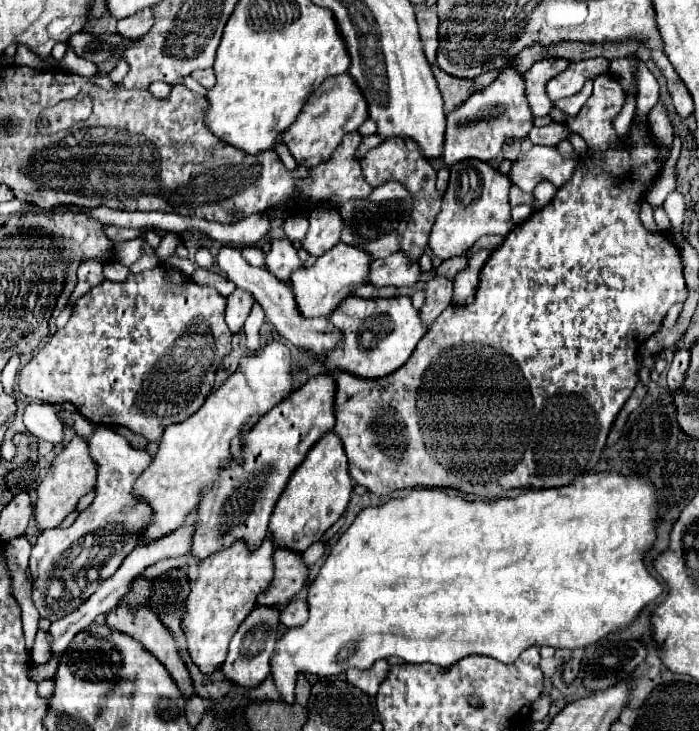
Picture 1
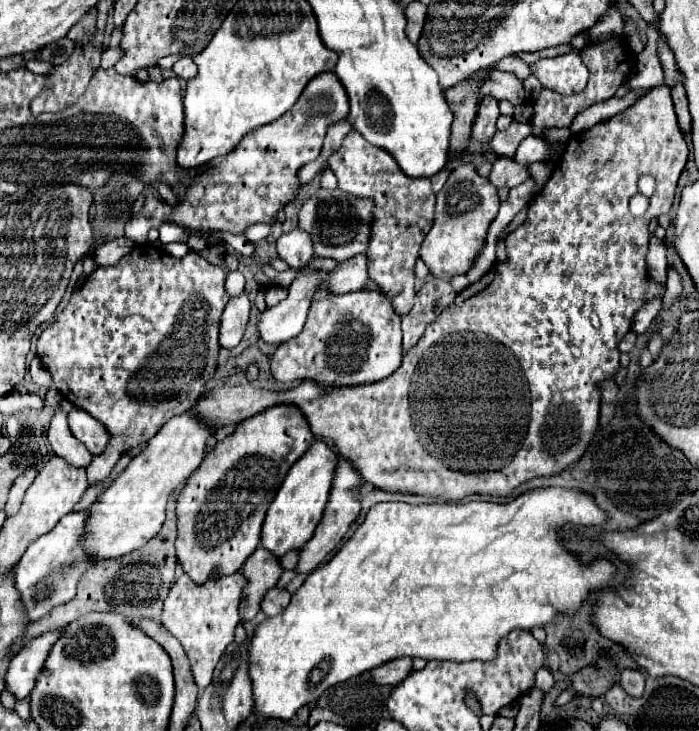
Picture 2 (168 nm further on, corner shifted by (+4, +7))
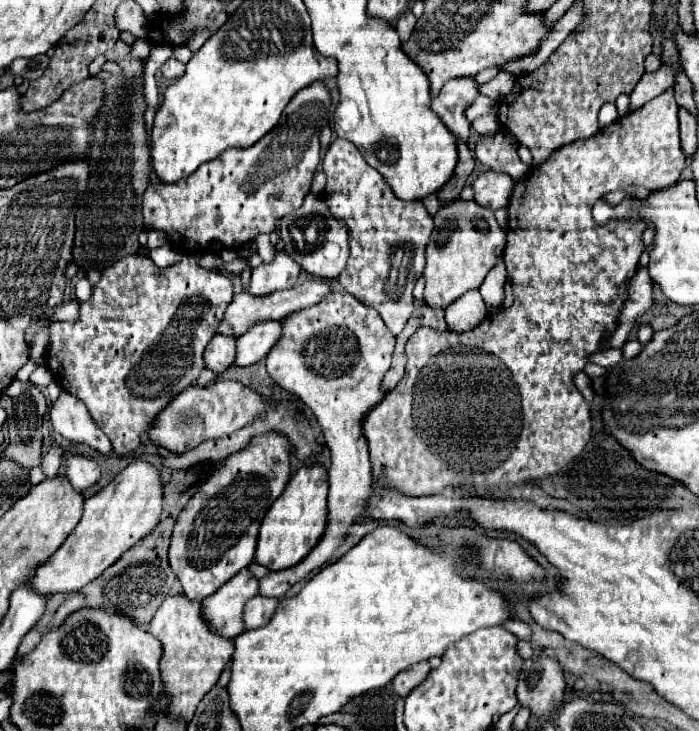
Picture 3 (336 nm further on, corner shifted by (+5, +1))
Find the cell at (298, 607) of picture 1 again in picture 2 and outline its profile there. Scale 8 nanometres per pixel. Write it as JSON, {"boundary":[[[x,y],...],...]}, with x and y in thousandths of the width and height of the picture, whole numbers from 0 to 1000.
{"boundary":[[[392,803],[375,819],[375,836],[381,839],[381,844],[395,844],[398,839],[403,839],[403,833],[409,833],[409,828],[415,825],[415,817],[418,814],[409,806]]]}

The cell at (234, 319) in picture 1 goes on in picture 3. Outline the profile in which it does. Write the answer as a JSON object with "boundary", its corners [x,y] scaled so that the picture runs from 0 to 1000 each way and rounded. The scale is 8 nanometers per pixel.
{"boundary":[[[308,458],[299,472],[293,475],[293,505],[302,505],[308,510],[319,510],[333,497],[333,480],[336,480],[336,461]]]}

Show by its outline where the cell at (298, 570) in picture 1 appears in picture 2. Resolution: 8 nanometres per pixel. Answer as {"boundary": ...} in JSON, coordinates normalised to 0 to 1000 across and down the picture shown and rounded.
{"boundary":[[[369,748],[349,770],[346,784],[355,789],[355,800],[346,814],[346,830],[343,830],[343,844],[346,850],[358,850],[369,841],[375,817],[395,803],[401,787],[406,784],[406,776],[401,773],[401,765],[392,762],[378,748]]]}

